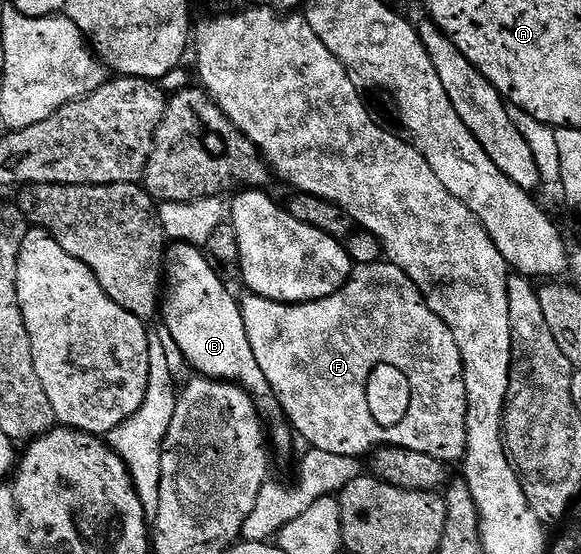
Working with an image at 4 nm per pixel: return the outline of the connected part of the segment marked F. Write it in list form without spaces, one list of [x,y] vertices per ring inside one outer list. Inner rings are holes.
[[[389,263],[354,265],[350,278],[342,284],[340,291],[336,291],[332,296],[319,301],[305,301],[302,305],[286,305],[282,301],[264,299],[252,292],[247,292],[245,296],[246,298],[244,296],[241,298],[240,304],[244,319],[244,331],[248,331],[248,343],[252,343],[252,355],[256,355],[256,363],[260,363],[260,371],[264,371],[264,379],[268,379],[268,383],[272,387],[274,397],[278,400],[278,409],[281,412],[286,412],[284,417],[290,428],[301,440],[303,437],[307,441],[305,444],[309,448],[332,451],[332,455],[361,458],[384,445],[395,445],[401,449],[424,451],[424,455],[432,455],[432,459],[440,459],[447,463],[461,462],[465,458],[466,388],[462,378],[460,347],[456,347],[456,339],[452,339],[452,331],[448,331],[444,319],[440,319],[440,315],[436,315],[432,311],[432,307],[428,307],[428,303],[422,297],[422,292],[416,287],[416,283],[412,283],[412,279],[408,279],[408,275],[404,275],[404,271],[400,271],[400,267]],[[377,365],[391,365],[396,367],[396,371],[404,371],[404,375],[412,387],[412,407],[408,407],[408,415],[404,415],[402,423],[391,429],[380,427],[380,423],[376,423],[376,419],[372,419],[372,411],[368,411],[366,384],[368,383],[368,375]]]

